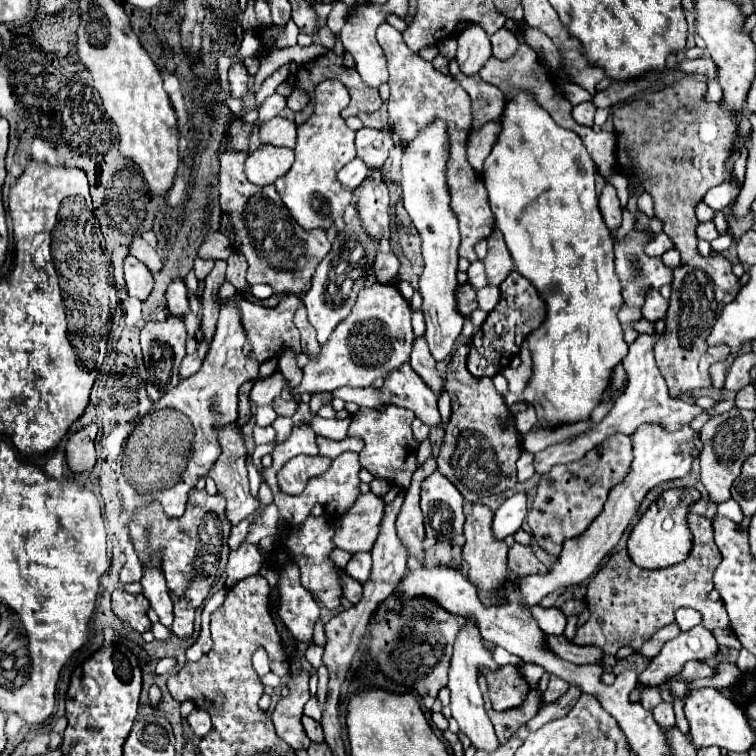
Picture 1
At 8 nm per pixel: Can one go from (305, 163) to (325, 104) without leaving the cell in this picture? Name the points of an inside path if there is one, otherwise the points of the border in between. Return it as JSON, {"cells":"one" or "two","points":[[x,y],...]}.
{"cells":"one","points":[[326,135]]}

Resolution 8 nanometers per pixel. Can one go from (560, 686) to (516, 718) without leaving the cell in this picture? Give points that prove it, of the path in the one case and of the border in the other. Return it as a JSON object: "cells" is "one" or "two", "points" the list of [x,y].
{"cells":"two","points":[[542,699],[544,691],[548,689],[548,683],[550,683],[551,674]]}

